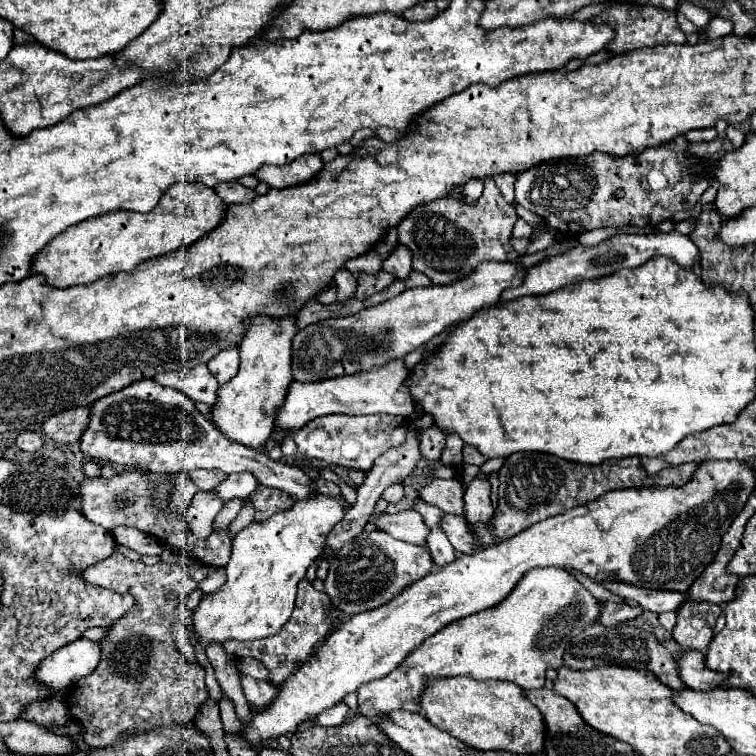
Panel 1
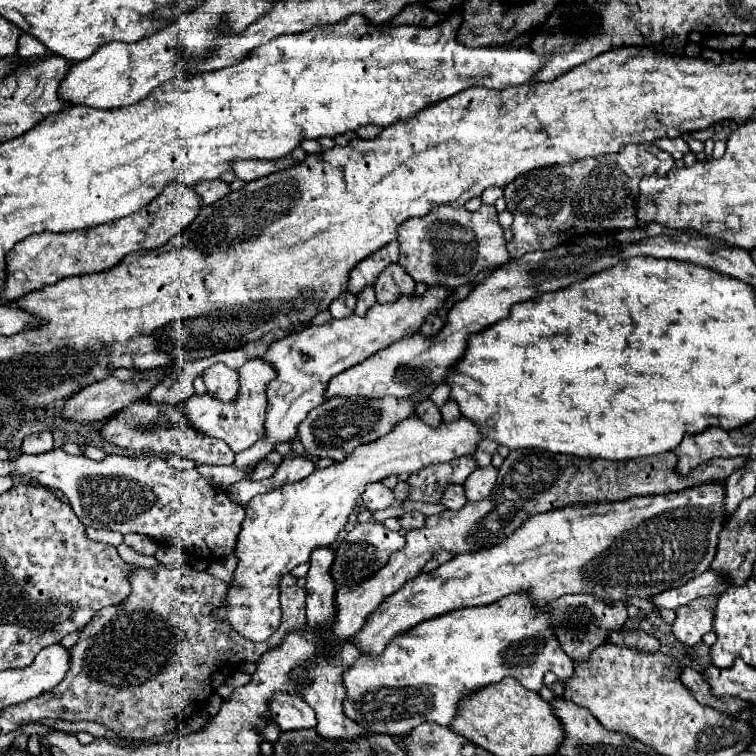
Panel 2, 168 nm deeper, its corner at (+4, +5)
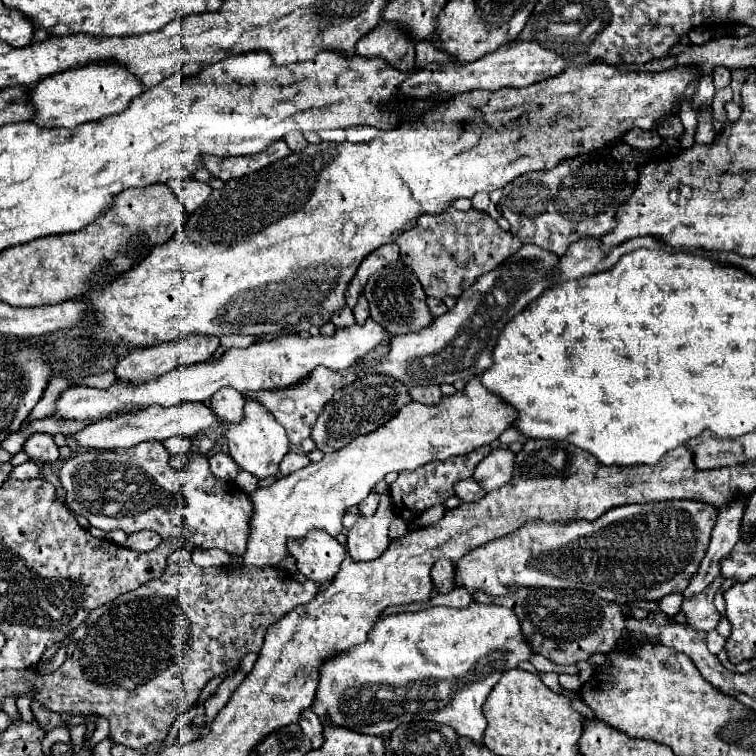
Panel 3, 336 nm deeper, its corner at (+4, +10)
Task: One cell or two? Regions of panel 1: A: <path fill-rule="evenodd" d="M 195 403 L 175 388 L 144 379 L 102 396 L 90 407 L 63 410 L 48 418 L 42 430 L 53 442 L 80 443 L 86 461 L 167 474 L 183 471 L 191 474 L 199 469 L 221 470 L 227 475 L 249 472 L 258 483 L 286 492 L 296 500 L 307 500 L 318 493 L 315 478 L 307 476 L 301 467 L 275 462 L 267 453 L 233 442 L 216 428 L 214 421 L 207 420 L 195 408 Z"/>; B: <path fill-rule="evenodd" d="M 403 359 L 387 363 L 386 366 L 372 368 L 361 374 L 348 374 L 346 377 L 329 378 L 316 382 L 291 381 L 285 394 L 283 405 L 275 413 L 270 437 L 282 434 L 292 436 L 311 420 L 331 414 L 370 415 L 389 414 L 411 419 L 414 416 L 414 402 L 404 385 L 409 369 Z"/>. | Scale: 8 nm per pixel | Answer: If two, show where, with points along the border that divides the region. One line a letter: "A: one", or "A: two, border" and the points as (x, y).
A: two, border (90, 407), (88, 421), (78, 441)
B: one

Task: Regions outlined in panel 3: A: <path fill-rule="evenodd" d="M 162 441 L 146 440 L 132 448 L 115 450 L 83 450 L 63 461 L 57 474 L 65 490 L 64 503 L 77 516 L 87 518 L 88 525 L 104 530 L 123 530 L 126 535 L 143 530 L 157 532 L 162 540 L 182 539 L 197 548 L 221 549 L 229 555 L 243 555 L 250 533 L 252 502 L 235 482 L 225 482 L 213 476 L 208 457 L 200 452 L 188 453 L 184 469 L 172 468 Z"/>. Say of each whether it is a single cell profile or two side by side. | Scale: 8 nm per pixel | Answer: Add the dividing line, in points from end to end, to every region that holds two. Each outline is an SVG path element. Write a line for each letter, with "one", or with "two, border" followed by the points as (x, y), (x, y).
A: one

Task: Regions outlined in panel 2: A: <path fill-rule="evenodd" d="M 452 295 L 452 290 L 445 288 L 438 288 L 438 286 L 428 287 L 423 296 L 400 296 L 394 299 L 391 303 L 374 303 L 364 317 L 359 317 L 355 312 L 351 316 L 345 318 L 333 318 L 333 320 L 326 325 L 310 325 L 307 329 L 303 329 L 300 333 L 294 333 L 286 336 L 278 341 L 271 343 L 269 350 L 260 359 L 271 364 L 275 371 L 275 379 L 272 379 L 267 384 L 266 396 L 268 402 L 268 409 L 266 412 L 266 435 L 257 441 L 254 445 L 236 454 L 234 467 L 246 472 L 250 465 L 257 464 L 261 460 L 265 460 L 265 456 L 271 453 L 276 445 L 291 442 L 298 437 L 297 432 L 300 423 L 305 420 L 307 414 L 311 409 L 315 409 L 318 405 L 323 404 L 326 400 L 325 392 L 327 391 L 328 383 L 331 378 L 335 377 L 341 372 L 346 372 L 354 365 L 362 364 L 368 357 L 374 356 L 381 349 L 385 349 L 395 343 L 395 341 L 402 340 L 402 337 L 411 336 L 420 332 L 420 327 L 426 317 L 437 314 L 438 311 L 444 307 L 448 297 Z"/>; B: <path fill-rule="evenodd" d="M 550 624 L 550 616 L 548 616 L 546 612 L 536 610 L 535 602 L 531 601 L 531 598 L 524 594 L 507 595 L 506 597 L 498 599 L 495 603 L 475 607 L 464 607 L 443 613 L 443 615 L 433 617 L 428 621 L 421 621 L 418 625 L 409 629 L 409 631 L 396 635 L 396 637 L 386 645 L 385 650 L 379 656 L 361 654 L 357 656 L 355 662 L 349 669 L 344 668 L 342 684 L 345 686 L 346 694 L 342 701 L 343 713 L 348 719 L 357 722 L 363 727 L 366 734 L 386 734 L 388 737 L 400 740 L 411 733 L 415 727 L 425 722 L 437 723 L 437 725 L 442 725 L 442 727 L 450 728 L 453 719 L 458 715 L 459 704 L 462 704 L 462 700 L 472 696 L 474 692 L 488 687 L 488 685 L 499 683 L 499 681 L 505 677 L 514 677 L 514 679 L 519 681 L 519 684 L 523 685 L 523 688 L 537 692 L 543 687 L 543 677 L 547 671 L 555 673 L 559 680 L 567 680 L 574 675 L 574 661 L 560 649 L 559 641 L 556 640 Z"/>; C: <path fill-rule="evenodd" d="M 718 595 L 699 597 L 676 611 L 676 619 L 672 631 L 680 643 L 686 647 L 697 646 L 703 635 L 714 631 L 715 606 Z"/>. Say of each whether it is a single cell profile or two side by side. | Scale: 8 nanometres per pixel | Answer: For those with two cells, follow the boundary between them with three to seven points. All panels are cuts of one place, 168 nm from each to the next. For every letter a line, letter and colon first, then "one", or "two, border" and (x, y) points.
A: one
B: one
C: one

